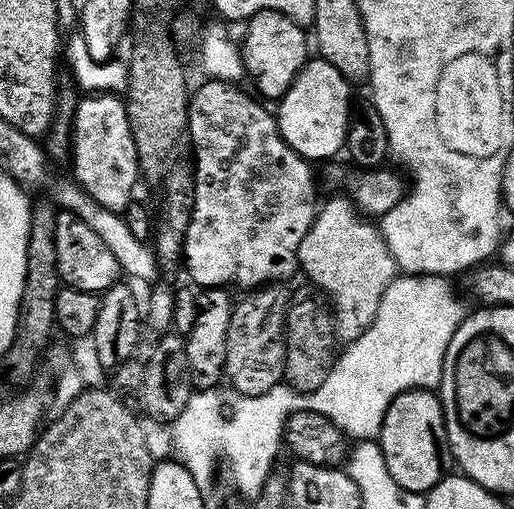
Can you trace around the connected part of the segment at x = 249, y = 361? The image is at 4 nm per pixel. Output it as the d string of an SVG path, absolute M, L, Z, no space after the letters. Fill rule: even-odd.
M268 283L248 291L247 296L232 307L229 320L229 331L226 336L226 379L236 395L251 397L265 394L273 386L282 383L284 372L284 358L286 346L286 330L284 321L287 319L288 304L291 299L290 289L287 290L284 283Z

